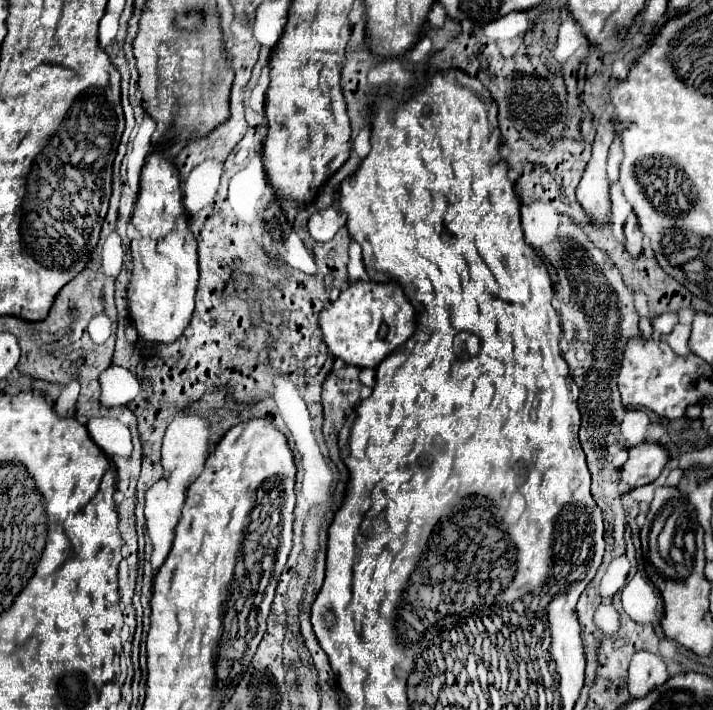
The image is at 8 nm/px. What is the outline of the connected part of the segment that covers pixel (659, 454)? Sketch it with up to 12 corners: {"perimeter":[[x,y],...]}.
{"perimeter":[[659,445],[629,449],[621,481],[631,489],[653,483],[667,463]]}

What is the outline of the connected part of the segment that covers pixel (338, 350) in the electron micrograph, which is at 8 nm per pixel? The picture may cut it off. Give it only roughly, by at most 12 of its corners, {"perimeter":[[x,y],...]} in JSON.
{"perimeter":[[357,281],[319,315],[329,351],[375,369],[415,331],[399,283]]}

